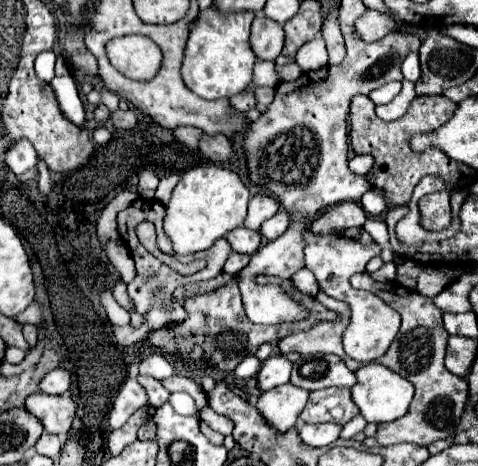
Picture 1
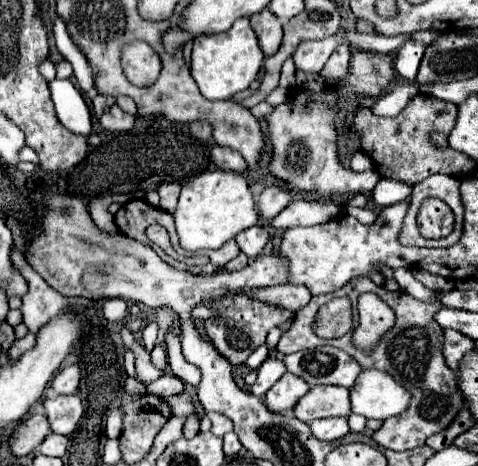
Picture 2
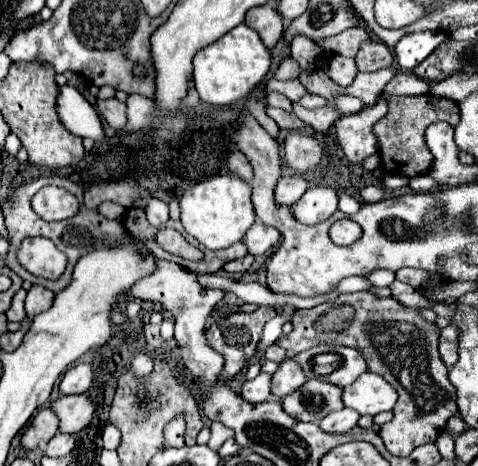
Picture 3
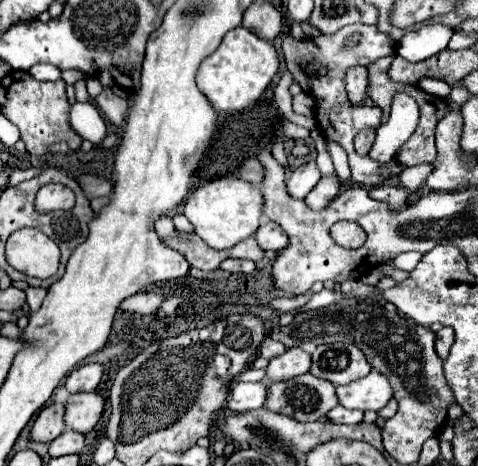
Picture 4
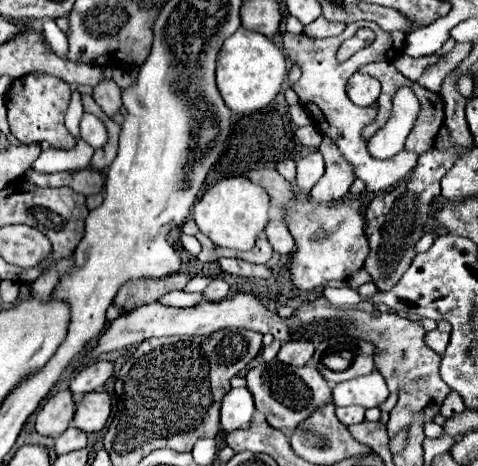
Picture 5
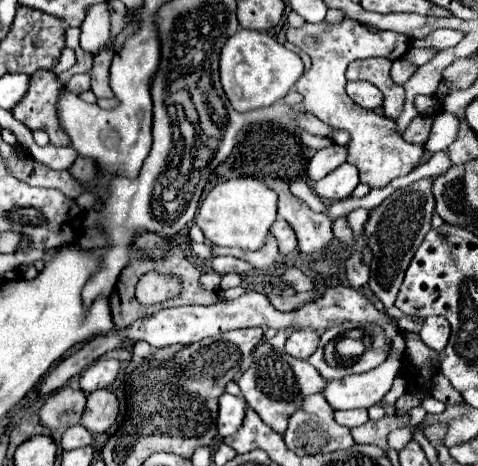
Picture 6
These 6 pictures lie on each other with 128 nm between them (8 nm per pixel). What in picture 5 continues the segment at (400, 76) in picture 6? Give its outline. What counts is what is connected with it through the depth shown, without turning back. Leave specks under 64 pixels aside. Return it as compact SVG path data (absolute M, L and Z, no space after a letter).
M400 54L396 56L396 60L392 60L392 64L398 68L398 72L402 76L406 76L408 80L416 80L424 68L428 68L430 64L436 64L438 58L436 56L420 56L420 58L412 58L408 54Z

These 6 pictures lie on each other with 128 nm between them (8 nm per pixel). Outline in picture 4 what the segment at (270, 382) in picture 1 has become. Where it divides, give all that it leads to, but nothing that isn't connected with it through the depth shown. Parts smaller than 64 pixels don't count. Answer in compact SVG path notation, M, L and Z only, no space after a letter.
M236 382L228 396L226 410L232 414L244 414L256 410L266 400L266 384L264 382Z

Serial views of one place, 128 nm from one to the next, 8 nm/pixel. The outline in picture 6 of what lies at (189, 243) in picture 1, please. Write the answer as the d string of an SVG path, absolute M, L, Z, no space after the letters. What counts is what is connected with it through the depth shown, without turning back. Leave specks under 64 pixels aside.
M242 176L230 178L216 184L204 198L196 224L204 232L206 240L216 246L236 246L242 250L258 250L264 246L264 240L276 220L276 202L278 196L262 180Z

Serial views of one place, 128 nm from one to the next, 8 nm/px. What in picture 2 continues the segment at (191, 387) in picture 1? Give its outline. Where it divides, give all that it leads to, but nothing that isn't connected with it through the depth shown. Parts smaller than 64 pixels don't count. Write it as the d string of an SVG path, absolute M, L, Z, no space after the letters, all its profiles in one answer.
M164 374L164 376L160 376L156 382L152 382L152 384L148 386L148 392L150 392L150 394L156 394L156 396L162 396L162 398L166 398L166 396L176 396L176 394L182 394L182 392L184 392L184 384L182 384L182 380L178 380L176 376Z

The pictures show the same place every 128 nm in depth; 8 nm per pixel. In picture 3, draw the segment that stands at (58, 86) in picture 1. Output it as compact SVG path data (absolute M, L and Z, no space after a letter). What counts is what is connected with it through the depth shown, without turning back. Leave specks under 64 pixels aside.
M62 86L58 94L58 116L62 124L80 138L104 140L104 128L92 104L72 86Z

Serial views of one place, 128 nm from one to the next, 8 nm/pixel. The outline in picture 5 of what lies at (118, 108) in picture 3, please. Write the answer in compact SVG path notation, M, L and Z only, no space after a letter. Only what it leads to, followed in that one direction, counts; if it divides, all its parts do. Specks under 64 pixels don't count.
M102 76L102 80L94 86L92 98L94 98L96 104L112 118L114 114L118 114L118 108L122 106L120 94L122 94L122 90L120 90L108 76Z

